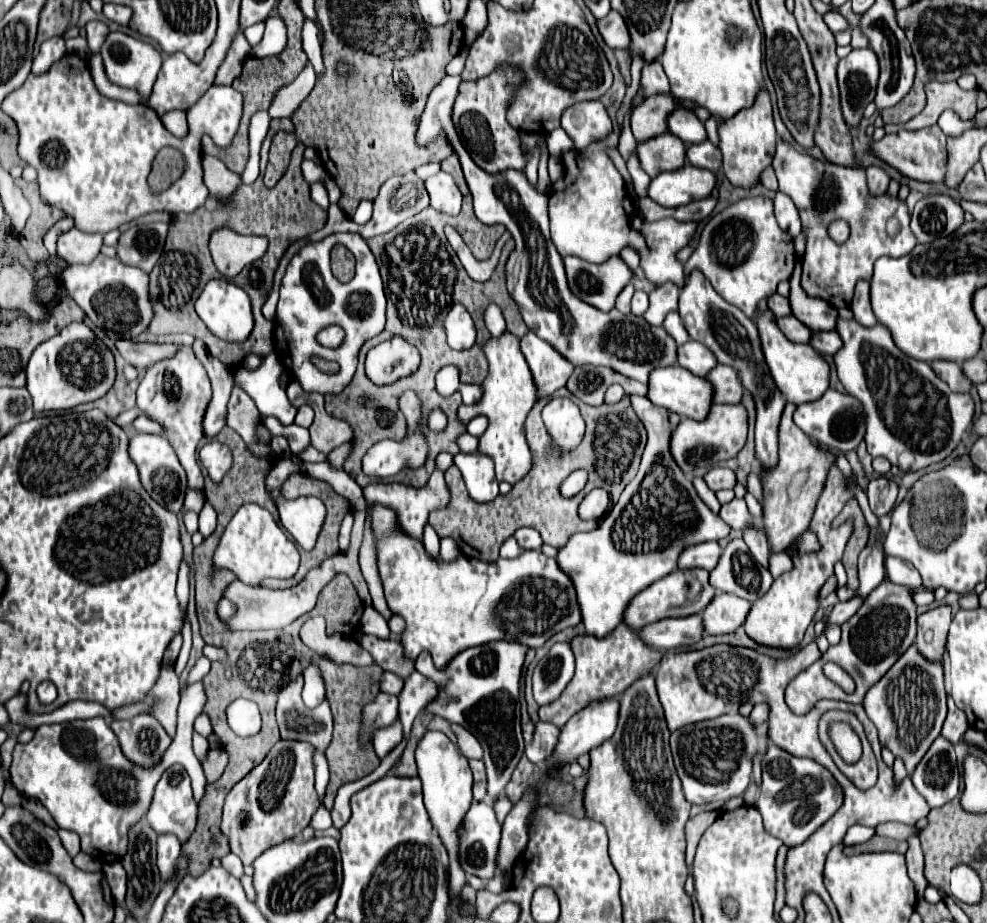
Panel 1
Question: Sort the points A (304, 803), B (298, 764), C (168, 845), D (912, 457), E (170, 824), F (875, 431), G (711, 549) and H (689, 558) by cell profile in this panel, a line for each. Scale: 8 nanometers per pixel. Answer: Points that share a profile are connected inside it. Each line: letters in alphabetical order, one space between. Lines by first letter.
A B
C
D F
E
G H

